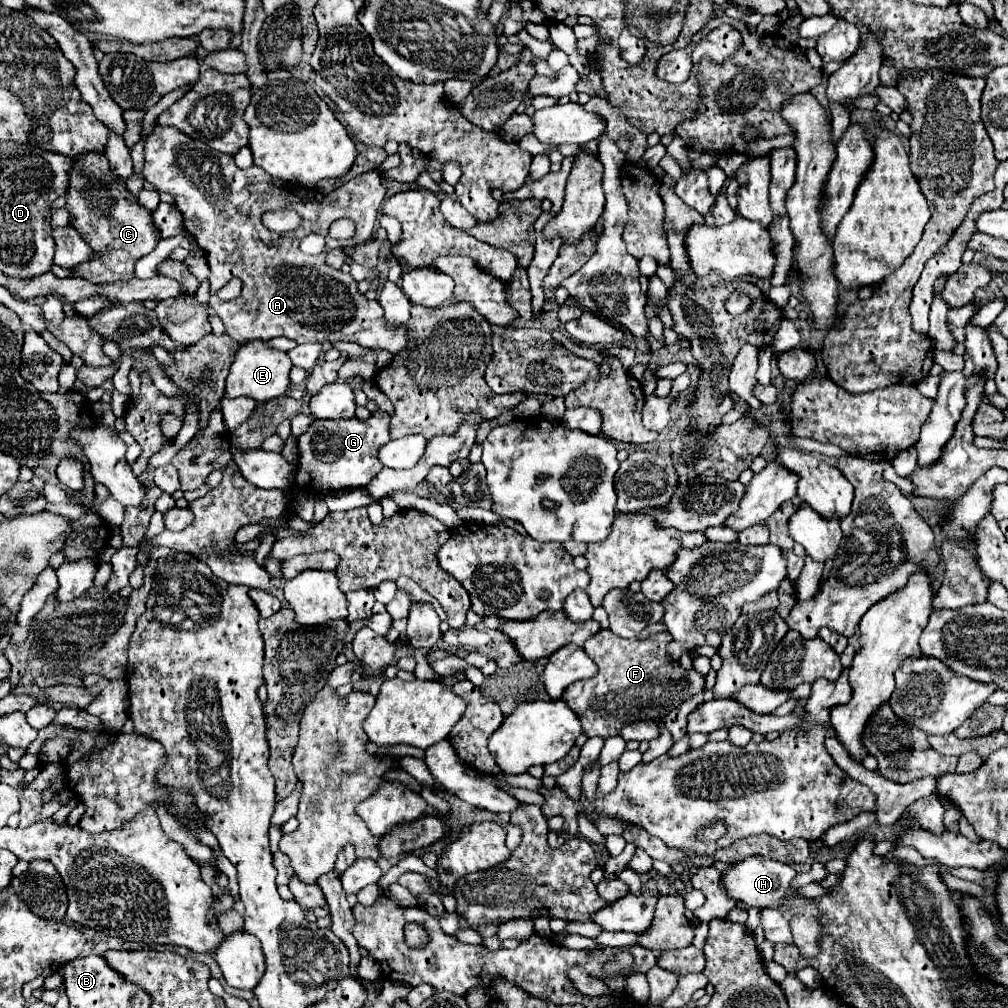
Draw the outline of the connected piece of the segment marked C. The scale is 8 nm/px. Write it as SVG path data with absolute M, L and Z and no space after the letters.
M90 153L82 161L74 161L70 175L70 189L66 193L66 209L74 215L72 225L94 245L94 249L106 249L102 257L88 261L88 265L78 265L72 269L76 277L86 277L94 283L114 283L128 281L134 277L134 263L148 255L158 245L158 229L154 227L152 213L138 205L138 199L126 189L124 181L118 181L110 173L108 161L100 153Z

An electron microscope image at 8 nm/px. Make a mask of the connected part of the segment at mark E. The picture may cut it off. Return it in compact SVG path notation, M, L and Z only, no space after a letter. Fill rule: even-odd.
M252 341L238 349L236 359L230 367L230 375L226 379L226 393L224 397L236 399L236 397L250 397L256 403L266 403L270 399L286 395L290 387L290 357L286 353L278 353L276 349L268 349L266 341Z

